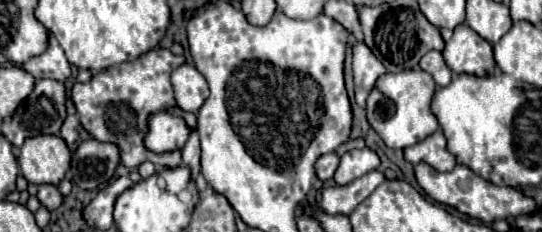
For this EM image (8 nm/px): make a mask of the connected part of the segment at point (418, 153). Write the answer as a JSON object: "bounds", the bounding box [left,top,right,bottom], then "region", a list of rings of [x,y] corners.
{"bounds":[404,130,456,172],"region":[[[436,130],[422,142],[406,148],[404,160],[408,160],[410,164],[426,162],[438,172],[450,172],[456,166],[456,158],[446,150],[446,138],[440,130]]]}

